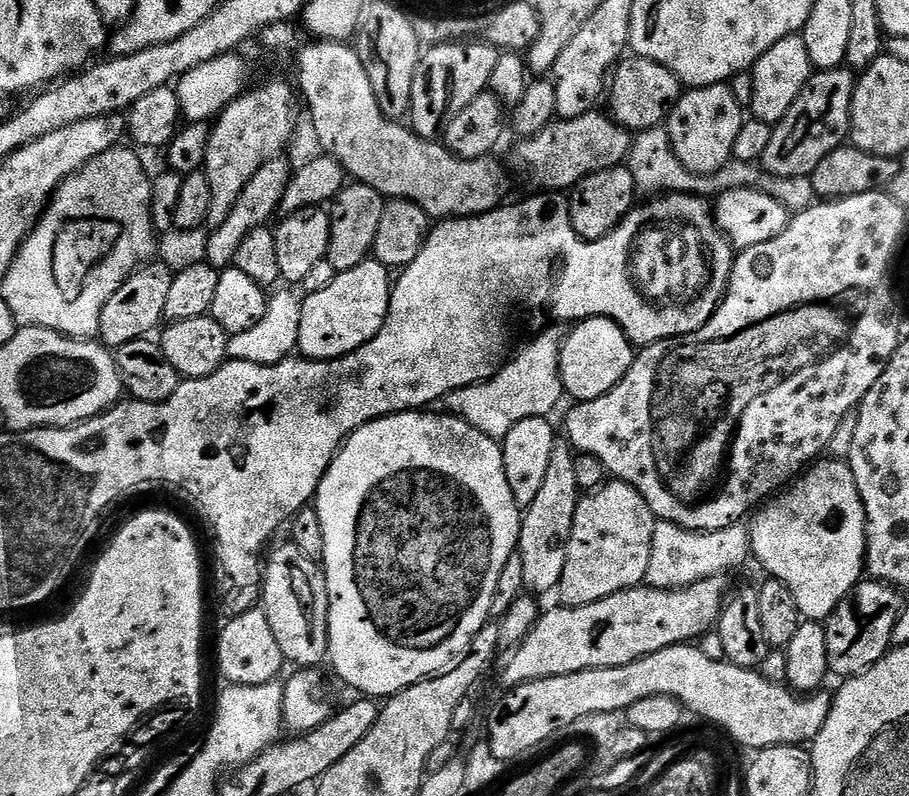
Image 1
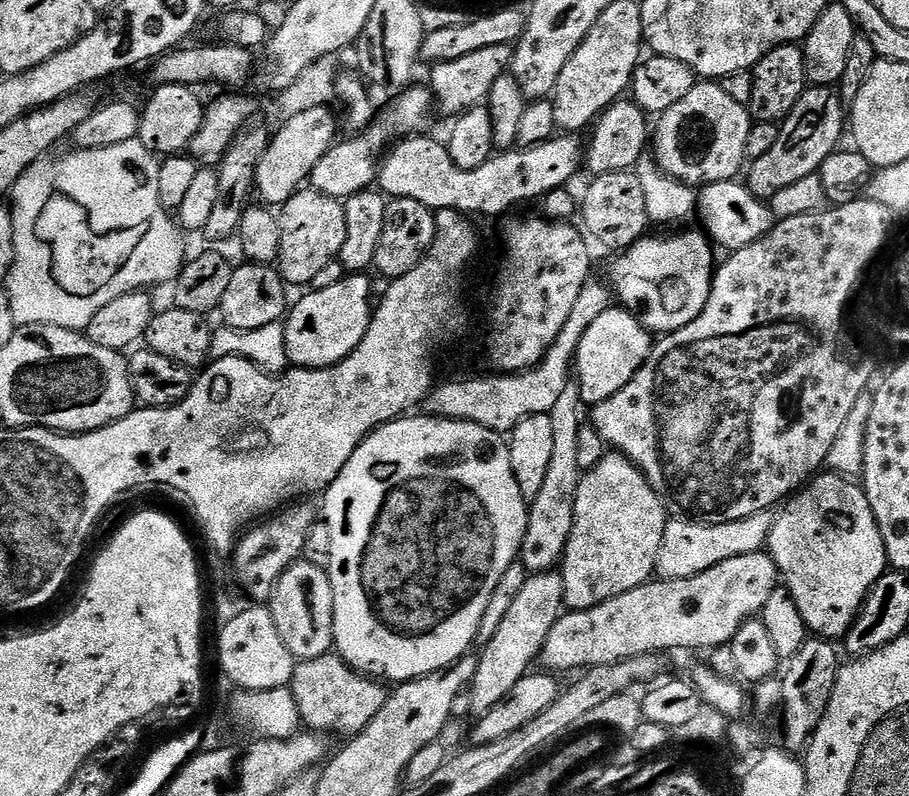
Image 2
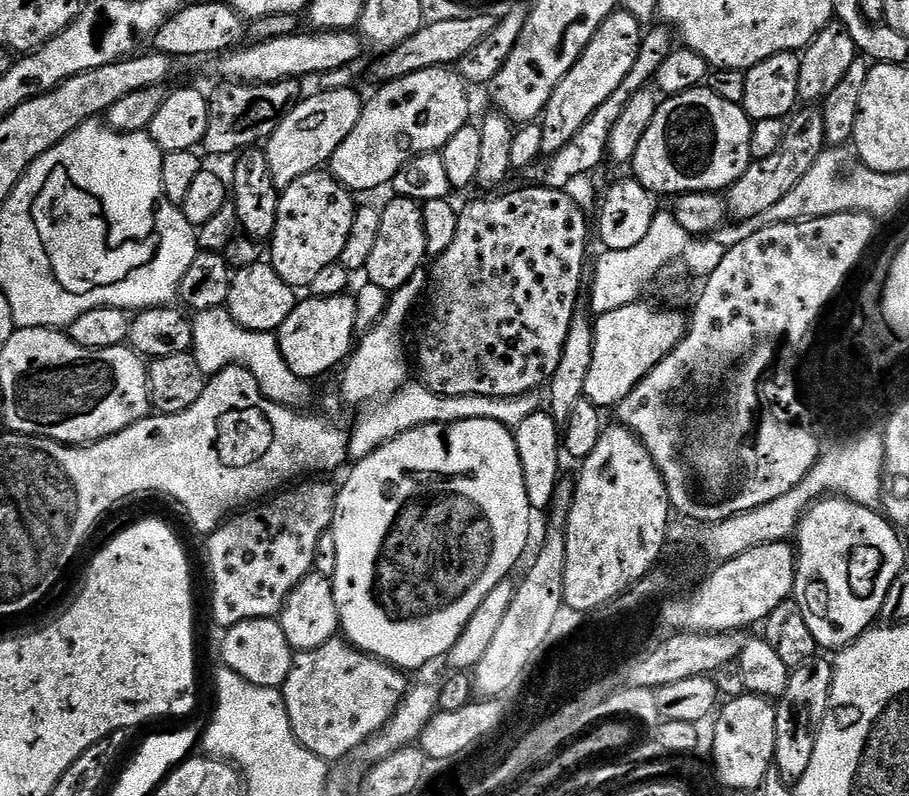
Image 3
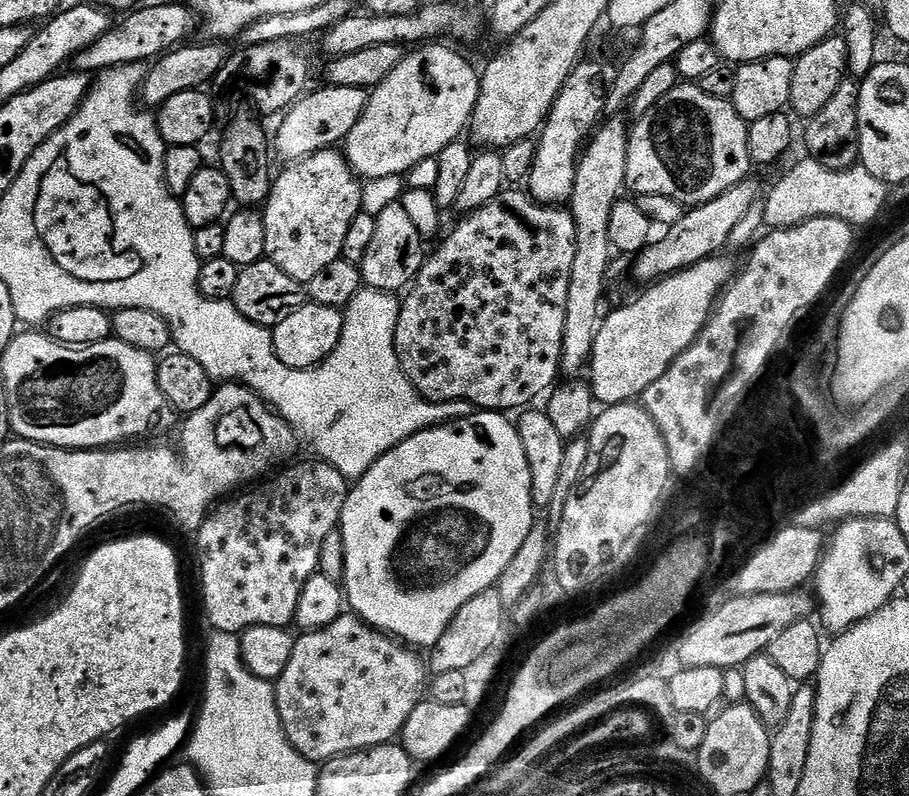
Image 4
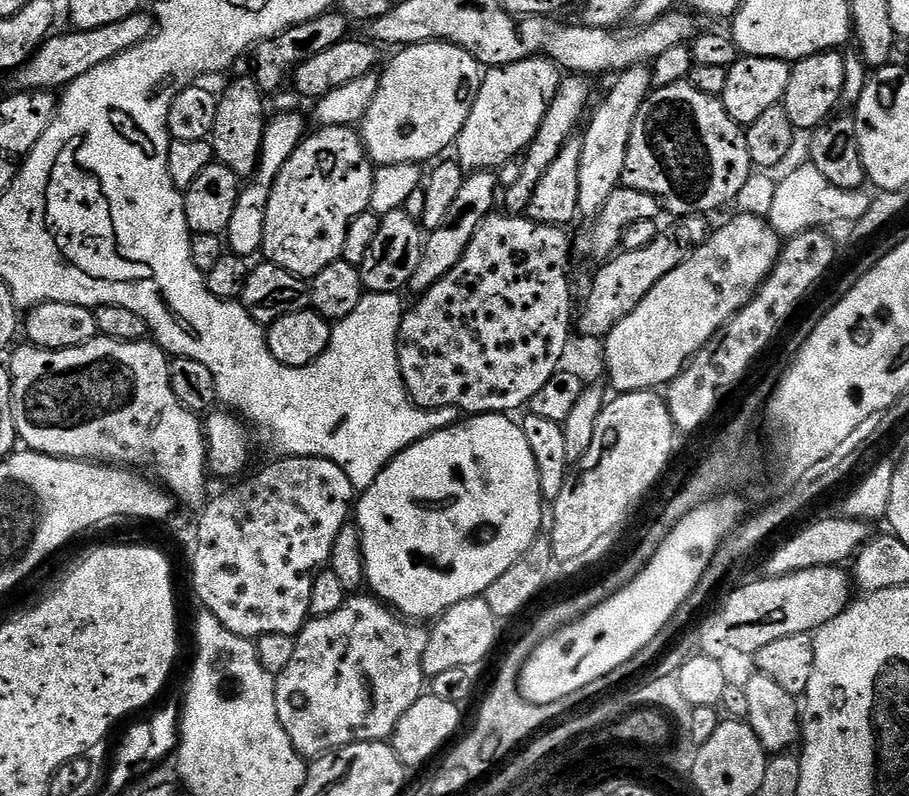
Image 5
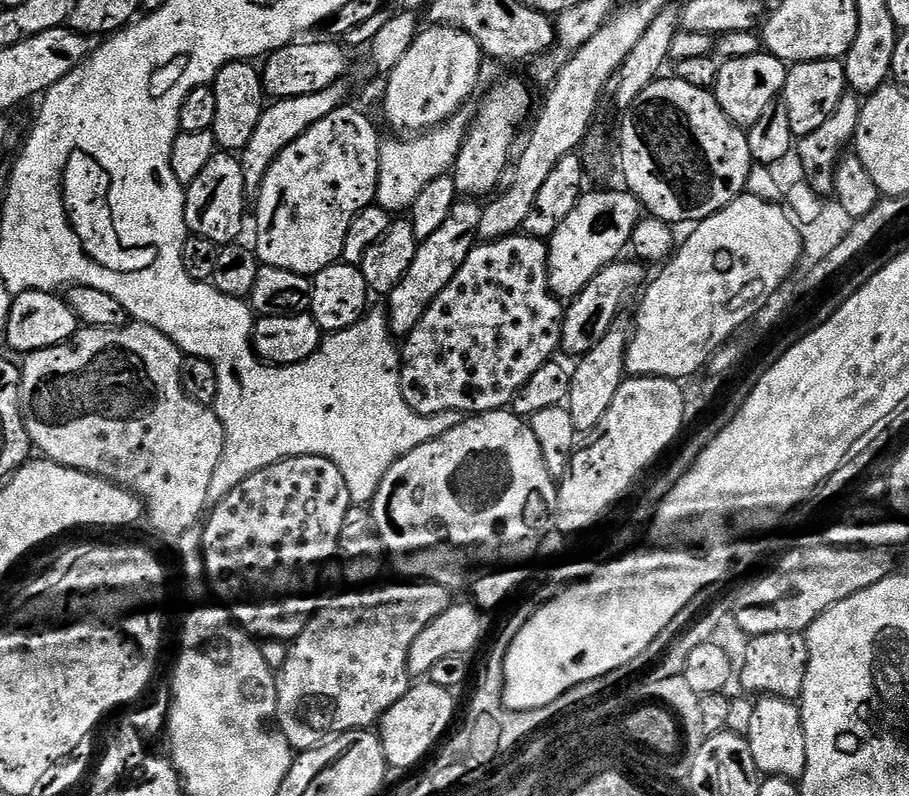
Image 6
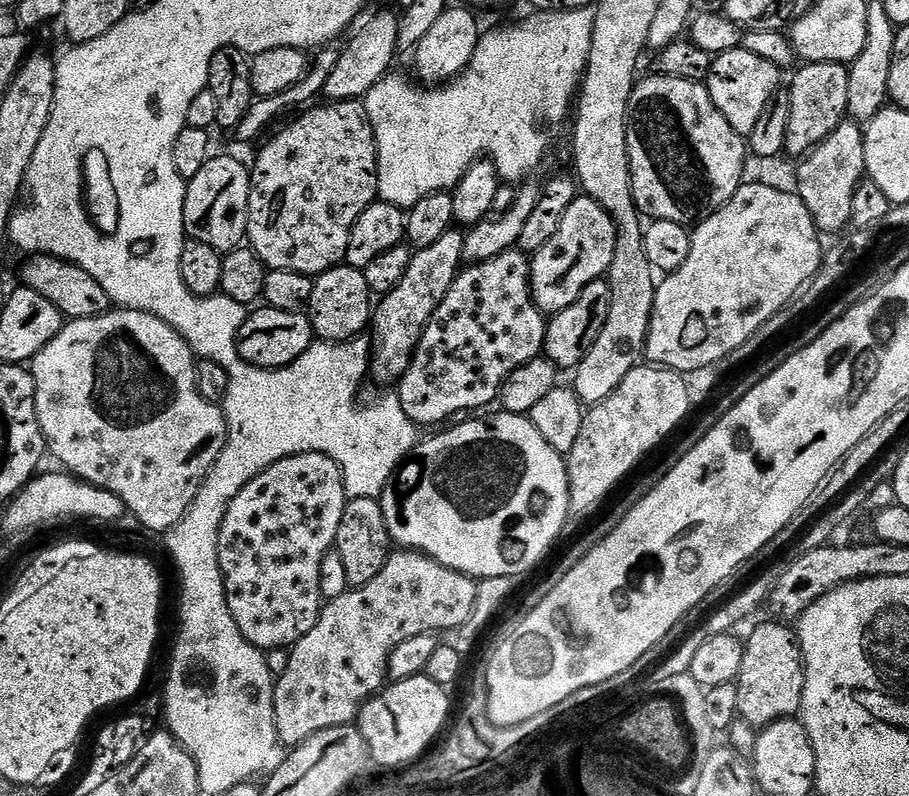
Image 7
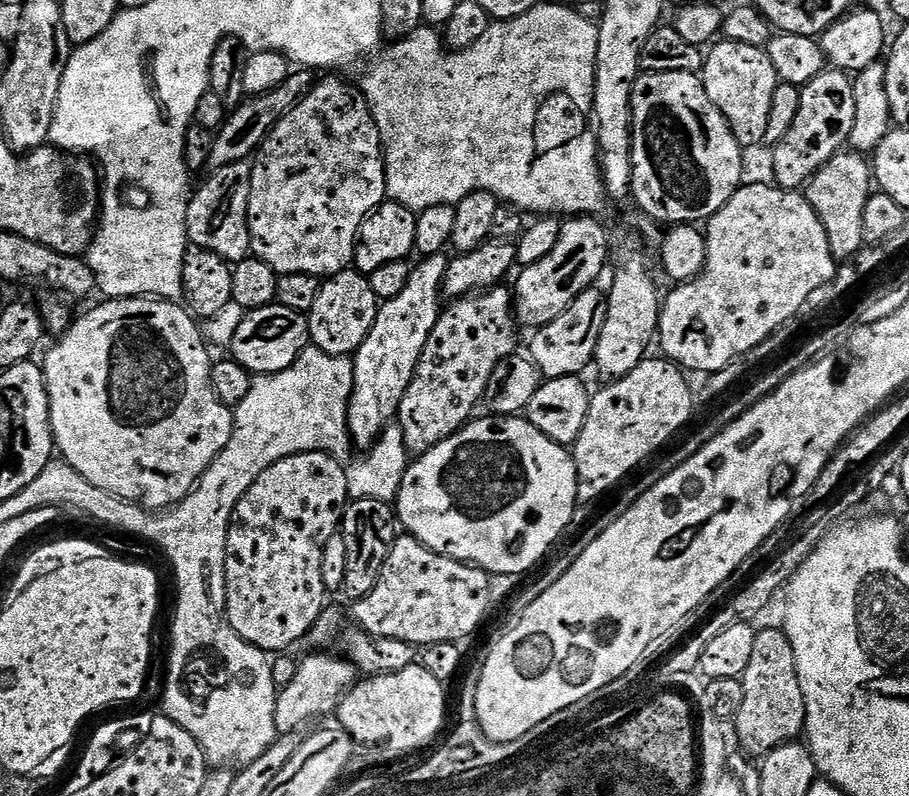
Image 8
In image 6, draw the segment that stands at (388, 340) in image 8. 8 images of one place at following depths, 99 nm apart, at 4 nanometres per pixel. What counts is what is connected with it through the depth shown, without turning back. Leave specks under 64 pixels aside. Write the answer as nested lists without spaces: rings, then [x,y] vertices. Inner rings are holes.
[[[472,198],[457,199],[454,210],[450,210],[450,218],[446,218],[446,222],[442,222],[442,226],[436,233],[430,234],[430,238],[417,243],[410,270],[406,270],[402,282],[398,282],[398,286],[394,286],[394,290],[386,296],[388,327],[392,329],[393,337],[407,337],[414,326],[418,326],[422,314],[426,314],[434,298],[438,298],[438,294],[450,286],[450,278],[454,278],[462,262],[466,262],[470,250],[478,243],[478,222],[482,222],[481,205]]]

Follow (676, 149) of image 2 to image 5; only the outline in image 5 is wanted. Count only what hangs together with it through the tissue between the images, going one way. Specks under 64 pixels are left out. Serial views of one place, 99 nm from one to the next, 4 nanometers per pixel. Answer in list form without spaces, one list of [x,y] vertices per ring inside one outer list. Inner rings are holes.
[[[687,82],[671,84],[665,88],[656,88],[648,95],[646,102],[642,102],[642,110],[638,110],[638,118],[634,118],[634,130],[630,134],[630,146],[626,150],[623,187],[642,190],[646,194],[656,197],[667,211],[669,208],[673,212],[671,215],[676,218],[709,214],[708,212],[714,211],[715,208],[720,208],[723,204],[730,203],[747,186],[748,175],[754,172],[754,165],[750,158],[750,150],[746,146],[744,134],[745,129],[741,125],[736,124],[734,118],[730,118],[730,114],[724,108],[723,99],[710,94],[702,94],[702,90],[694,90],[694,86],[690,86]]]

